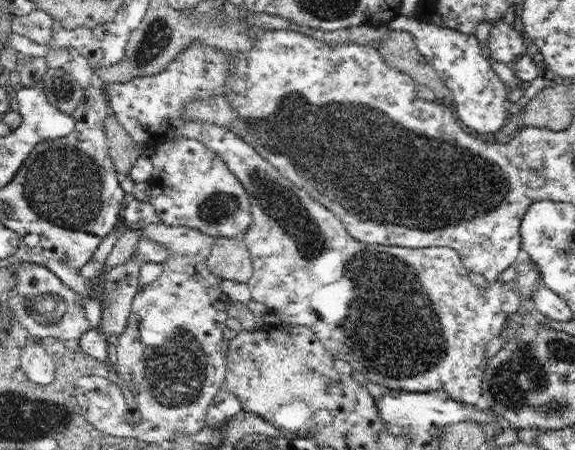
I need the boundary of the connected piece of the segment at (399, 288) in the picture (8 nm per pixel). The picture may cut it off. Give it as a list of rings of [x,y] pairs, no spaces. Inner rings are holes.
[[[196,36],[190,43],[190,46],[183,50],[167,67],[155,75],[143,77],[134,77],[131,81],[119,83],[108,83],[104,86],[108,101],[111,103],[114,116],[119,123],[126,129],[130,138],[141,147],[141,145],[150,145],[155,147],[163,141],[171,139],[195,139],[205,144],[205,147],[212,149],[227,164],[229,170],[243,184],[245,191],[250,199],[250,208],[252,215],[251,225],[242,235],[241,240],[246,243],[246,248],[250,251],[252,261],[252,274],[248,281],[248,288],[251,292],[253,301],[260,301],[265,304],[269,313],[273,312],[282,323],[293,324],[297,326],[309,326],[311,331],[321,340],[321,343],[333,354],[334,359],[343,359],[350,364],[355,372],[365,376],[368,382],[380,385],[385,390],[398,390],[401,392],[435,392],[441,391],[447,393],[455,401],[465,404],[482,404],[482,386],[483,377],[488,361],[485,359],[485,348],[487,343],[495,336],[502,333],[507,320],[512,313],[517,312],[521,303],[521,296],[513,290],[513,284],[510,282],[501,282],[497,280],[491,282],[488,288],[479,289],[473,285],[469,278],[468,269],[462,264],[459,254],[447,246],[431,246],[428,248],[408,248],[395,245],[383,244],[365,244],[357,241],[352,235],[349,235],[348,229],[343,222],[330,209],[327,209],[319,200],[314,199],[307,190],[299,189],[292,181],[282,177],[276,167],[273,167],[261,154],[255,151],[242,137],[233,133],[231,127],[220,126],[204,121],[187,120],[181,113],[183,105],[189,101],[202,98],[203,101],[211,99],[211,95],[227,95],[227,71],[231,67],[231,61],[235,61],[237,56],[231,54],[229,50],[218,50],[217,48],[205,45]]]

